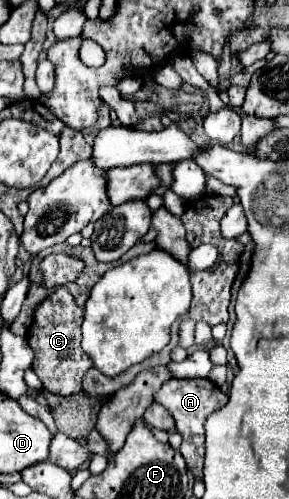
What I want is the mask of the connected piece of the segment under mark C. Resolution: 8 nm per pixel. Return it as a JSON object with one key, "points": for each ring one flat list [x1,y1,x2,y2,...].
{"points":[[65,288,53,290,35,310,27,342,35,350,33,370,39,376,43,388,51,394,71,396,81,392,83,374,93,366,93,360,81,350,81,322,83,310,75,304,73,296]]}

